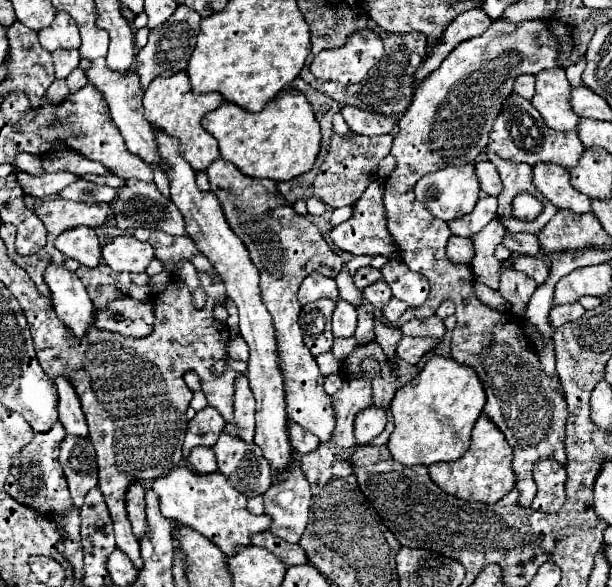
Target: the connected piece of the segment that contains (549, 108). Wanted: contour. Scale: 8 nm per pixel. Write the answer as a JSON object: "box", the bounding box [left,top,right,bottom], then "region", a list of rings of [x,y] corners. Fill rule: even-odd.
{"box":[532,69,580,131],"region":[[[548,69],[536,75],[536,93],[532,105],[538,109],[548,127],[556,131],[572,131],[580,117],[570,107],[570,83],[564,69]]]}

